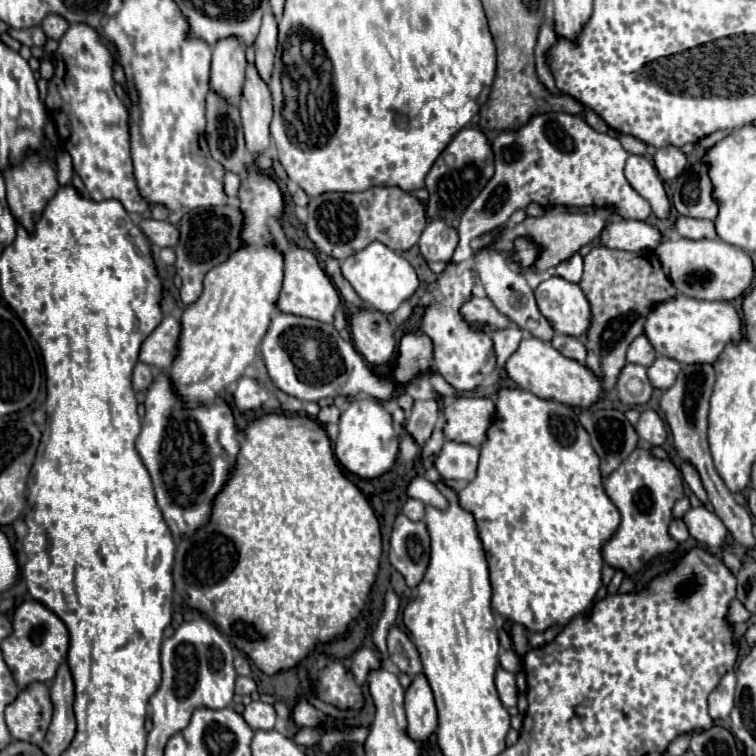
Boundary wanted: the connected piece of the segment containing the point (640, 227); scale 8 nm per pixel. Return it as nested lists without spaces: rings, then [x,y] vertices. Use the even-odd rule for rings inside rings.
[[[613,220],[605,226],[599,242],[613,250],[655,250],[661,232],[643,220]]]

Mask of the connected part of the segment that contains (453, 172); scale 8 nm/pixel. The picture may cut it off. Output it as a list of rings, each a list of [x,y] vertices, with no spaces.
[[[463,128],[459,134],[455,134],[447,150],[443,150],[443,154],[437,158],[435,166],[427,174],[427,190],[429,190],[427,216],[431,220],[441,218],[445,222],[453,222],[463,214],[463,210],[467,210],[471,200],[483,190],[483,186],[491,180],[491,176],[493,176],[493,150],[489,140],[477,128]]]

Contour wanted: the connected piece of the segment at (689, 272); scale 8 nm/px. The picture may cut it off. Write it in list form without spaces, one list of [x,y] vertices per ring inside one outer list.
[[[665,240],[655,254],[659,254],[663,270],[667,270],[675,288],[699,300],[735,300],[751,288],[755,278],[755,266],[749,254],[723,240]]]

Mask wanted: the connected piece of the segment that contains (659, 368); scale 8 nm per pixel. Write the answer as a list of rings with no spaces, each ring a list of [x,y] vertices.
[[[659,356],[647,370],[647,376],[649,376],[649,382],[653,388],[659,388],[659,390],[667,390],[675,384],[675,378],[679,374],[681,366],[679,362],[671,360],[671,358],[663,358]]]

